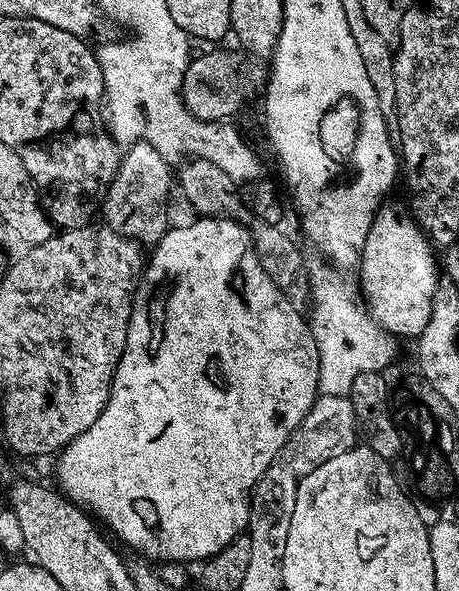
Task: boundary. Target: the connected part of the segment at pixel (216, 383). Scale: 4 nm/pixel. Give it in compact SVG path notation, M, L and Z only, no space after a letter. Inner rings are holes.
M198 217L195 220L195 223L186 223L183 227L171 226L166 236L153 244L154 256L151 259L149 256L148 266L144 271L144 283L145 286L150 286L150 296L146 303L139 302L134 308L126 348L114 374L104 413L100 413L96 422L84 433L80 433L80 437L62 448L56 459L57 486L66 498L83 509L89 509L95 516L98 514L141 558L157 561L159 564L197 564L208 560L247 530L250 521L250 496L254 493L254 487L270 468L280 449L284 449L290 434L298 428L300 421L304 421L320 394L320 357L311 324L302 320L302 315L298 312L301 310L276 285L276 281L272 281L272 277L258 260L251 228L238 223L242 221L234 217Z

